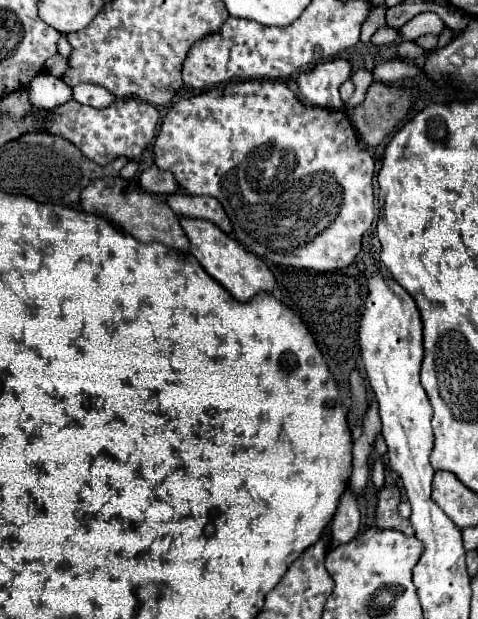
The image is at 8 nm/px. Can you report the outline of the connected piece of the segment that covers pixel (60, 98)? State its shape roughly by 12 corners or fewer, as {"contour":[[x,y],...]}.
{"contour":[[40,74],[28,88],[30,104],[53,109],[72,100],[58,76]]}

